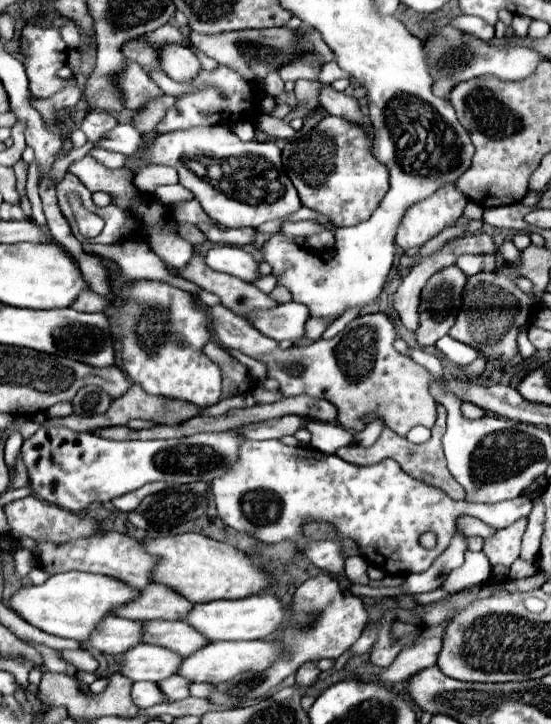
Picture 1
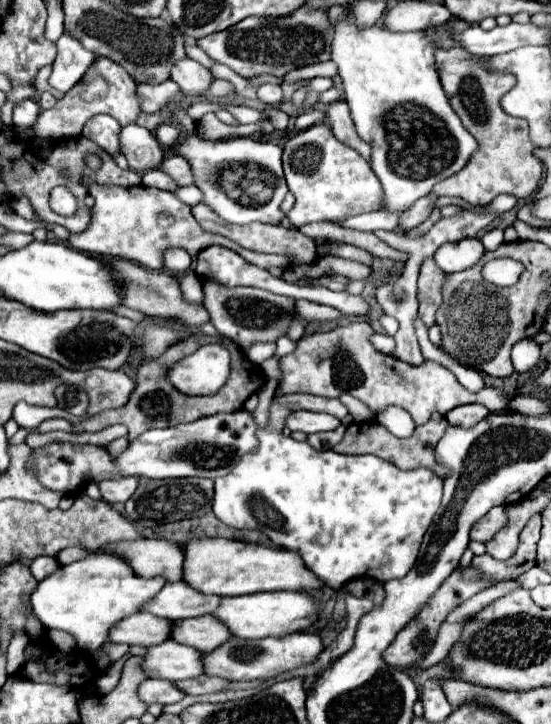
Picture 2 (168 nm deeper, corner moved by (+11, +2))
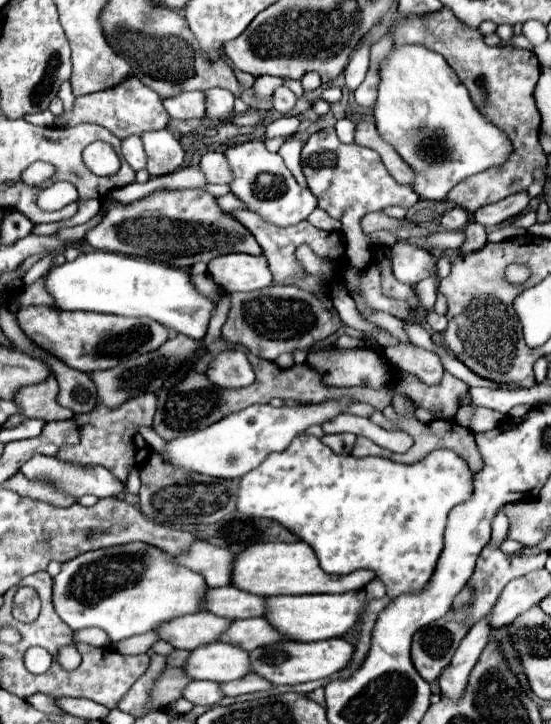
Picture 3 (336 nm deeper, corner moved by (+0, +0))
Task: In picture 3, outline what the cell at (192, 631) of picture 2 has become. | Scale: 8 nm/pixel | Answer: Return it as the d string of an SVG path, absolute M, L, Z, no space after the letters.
M249 618L249 620L235 620L231 626L219 636L219 642L227 642L241 650L253 650L259 646L267 646L271 642L285 640L283 634L273 630L267 620L263 618Z

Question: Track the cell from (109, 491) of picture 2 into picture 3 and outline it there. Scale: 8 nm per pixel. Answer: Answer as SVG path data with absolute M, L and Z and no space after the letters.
M33 454L21 468L27 478L47 478L51 484L59 486L59 490L67 490L67 494L75 494L75 498L83 494L93 494L97 498L117 498L125 494L125 484L113 478L111 472L97 466L73 466L67 462L59 462L53 456Z

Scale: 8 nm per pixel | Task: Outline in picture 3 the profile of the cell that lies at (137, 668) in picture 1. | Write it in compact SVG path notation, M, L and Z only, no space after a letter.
M211 642L191 650L183 670L191 680L231 682L249 674L249 656L235 646Z

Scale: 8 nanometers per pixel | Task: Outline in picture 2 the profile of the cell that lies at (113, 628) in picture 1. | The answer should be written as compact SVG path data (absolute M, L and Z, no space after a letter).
M138 612L134 616L128 616L126 620L120 620L112 630L108 640L110 642L126 642L126 644L138 644L138 646L152 646L162 644L172 634L172 622L152 616L148 612Z

